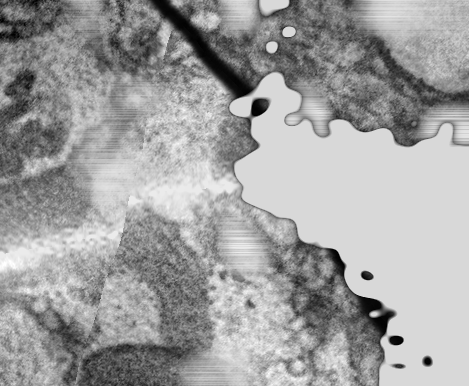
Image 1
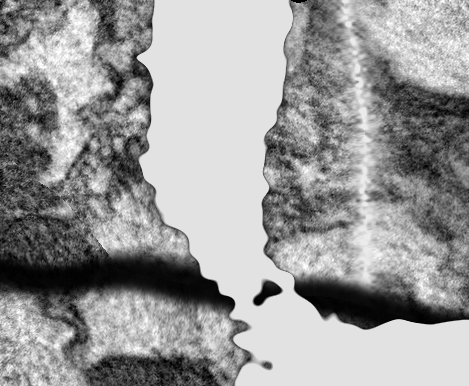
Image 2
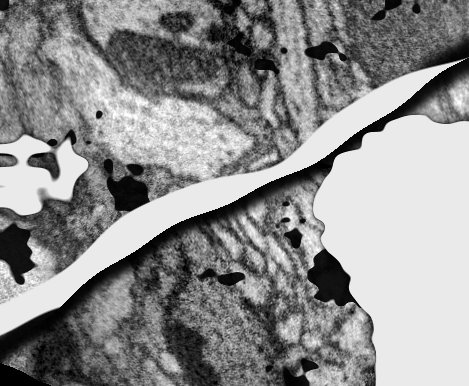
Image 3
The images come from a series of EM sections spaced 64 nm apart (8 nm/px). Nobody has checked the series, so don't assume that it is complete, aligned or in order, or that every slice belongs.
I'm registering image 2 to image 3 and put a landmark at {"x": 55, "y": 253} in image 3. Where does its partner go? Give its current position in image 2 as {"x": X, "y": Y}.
{"x": 380, "y": 82}

